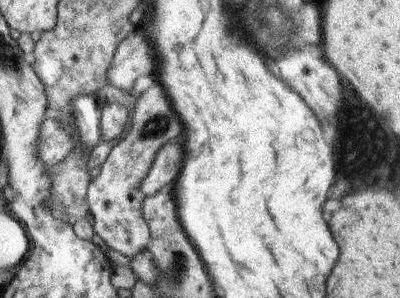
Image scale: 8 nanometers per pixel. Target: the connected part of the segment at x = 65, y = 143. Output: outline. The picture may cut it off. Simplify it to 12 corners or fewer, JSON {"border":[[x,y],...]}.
{"border":[[55,118],[43,119],[37,149],[47,167],[65,161],[75,137]]}

